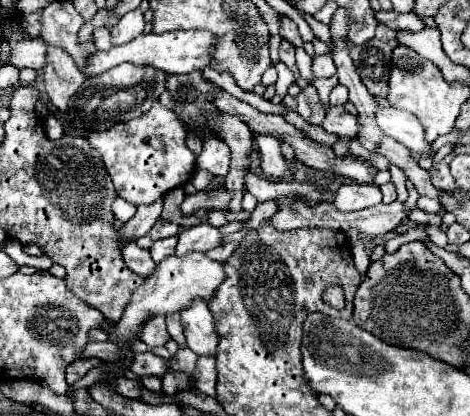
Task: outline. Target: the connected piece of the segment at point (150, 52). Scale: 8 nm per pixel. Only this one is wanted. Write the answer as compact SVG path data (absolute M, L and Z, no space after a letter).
M189 29L189 31L169 31L169 33L143 33L137 39L125 43L125 45L115 45L109 51L99 51L87 61L85 75L95 77L119 63L135 63L135 65L151 65L157 69L163 69L165 73L191 73L195 69L205 69L211 67L213 63L213 49L215 49L217 37L211 31L201 31L201 29Z

